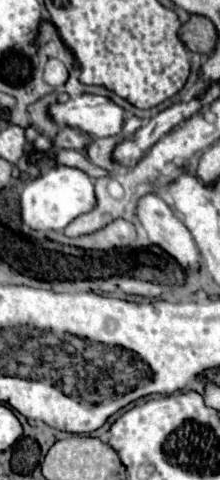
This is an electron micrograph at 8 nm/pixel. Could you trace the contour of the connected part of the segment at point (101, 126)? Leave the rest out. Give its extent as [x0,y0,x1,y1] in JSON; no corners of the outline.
[52,95,124,137]

